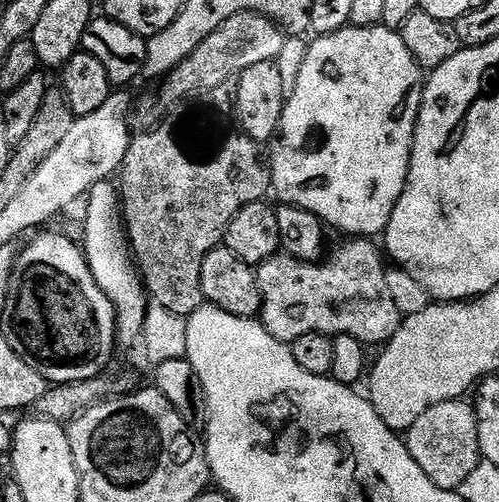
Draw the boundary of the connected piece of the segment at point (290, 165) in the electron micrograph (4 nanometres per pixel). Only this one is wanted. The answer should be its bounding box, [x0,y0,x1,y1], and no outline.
[269,25,425,239]

